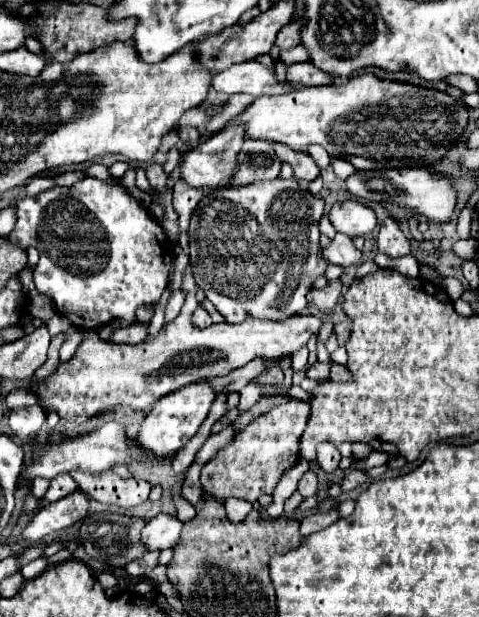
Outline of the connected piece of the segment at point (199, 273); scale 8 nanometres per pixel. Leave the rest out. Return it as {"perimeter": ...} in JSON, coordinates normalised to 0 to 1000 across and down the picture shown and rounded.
{"perimeter":[[[612,288],[453,305],[436,311],[420,331],[411,331],[395,363],[395,418],[403,451],[470,522],[507,522],[520,512],[595,519],[612,509],[628,509],[628,502],[641,496],[637,480],[649,470],[653,454],[683,434],[678,421],[662,415],[670,405],[666,353],[674,350],[674,334],[674,324],[658,321],[641,308],[628,308]]]}

